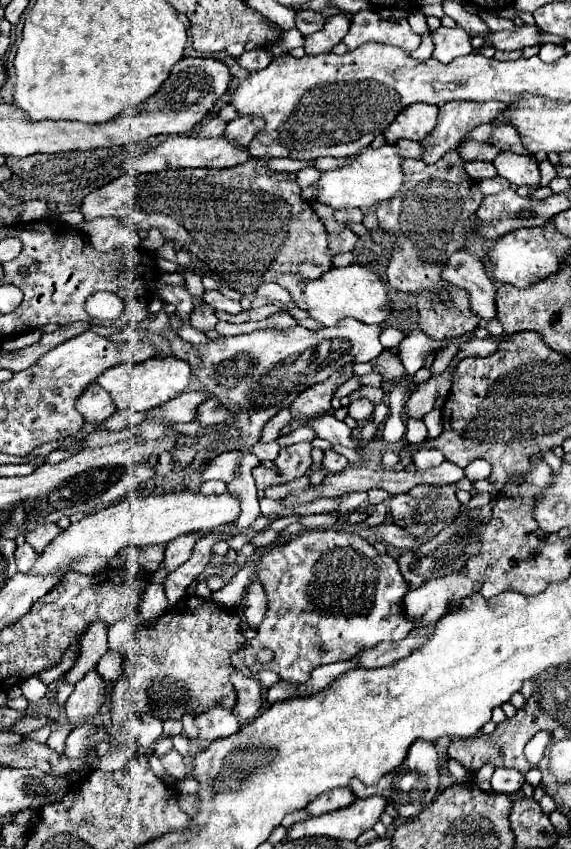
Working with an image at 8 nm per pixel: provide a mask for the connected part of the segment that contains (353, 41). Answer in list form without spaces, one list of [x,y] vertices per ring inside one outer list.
[[[360,11],[352,17],[352,25],[342,43],[352,51],[366,41],[386,43],[412,53],[420,45],[420,35],[412,31],[408,19],[380,19],[376,11]]]

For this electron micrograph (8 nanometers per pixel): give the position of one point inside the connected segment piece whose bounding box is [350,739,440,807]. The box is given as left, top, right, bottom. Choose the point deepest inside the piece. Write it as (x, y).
(416, 781)

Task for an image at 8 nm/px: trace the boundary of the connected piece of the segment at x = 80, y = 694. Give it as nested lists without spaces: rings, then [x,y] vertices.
[[[88,671],[82,681],[76,683],[72,695],[66,701],[66,715],[68,721],[72,721],[72,727],[84,725],[90,721],[100,707],[104,705],[106,697],[106,683],[98,675],[98,671]]]

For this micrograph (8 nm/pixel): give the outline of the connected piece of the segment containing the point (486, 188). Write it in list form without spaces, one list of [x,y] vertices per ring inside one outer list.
[[[500,175],[492,177],[492,179],[482,179],[478,185],[480,185],[482,195],[496,195],[496,193],[500,193],[500,191],[510,187],[508,181],[504,181],[504,177],[500,177]]]

